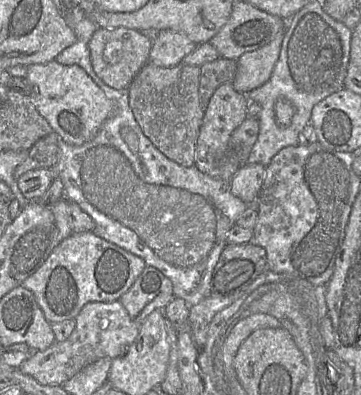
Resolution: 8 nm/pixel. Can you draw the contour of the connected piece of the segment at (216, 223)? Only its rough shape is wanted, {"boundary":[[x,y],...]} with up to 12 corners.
{"boundary":[[84,17],[55,60],[115,112],[51,169],[97,236],[193,306],[248,204],[168,159],[128,88],[92,68]]}

